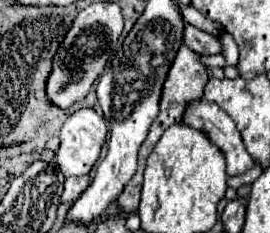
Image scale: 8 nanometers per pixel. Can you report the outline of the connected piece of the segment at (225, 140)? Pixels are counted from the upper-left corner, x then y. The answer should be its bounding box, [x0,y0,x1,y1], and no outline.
[184,99,254,175]

